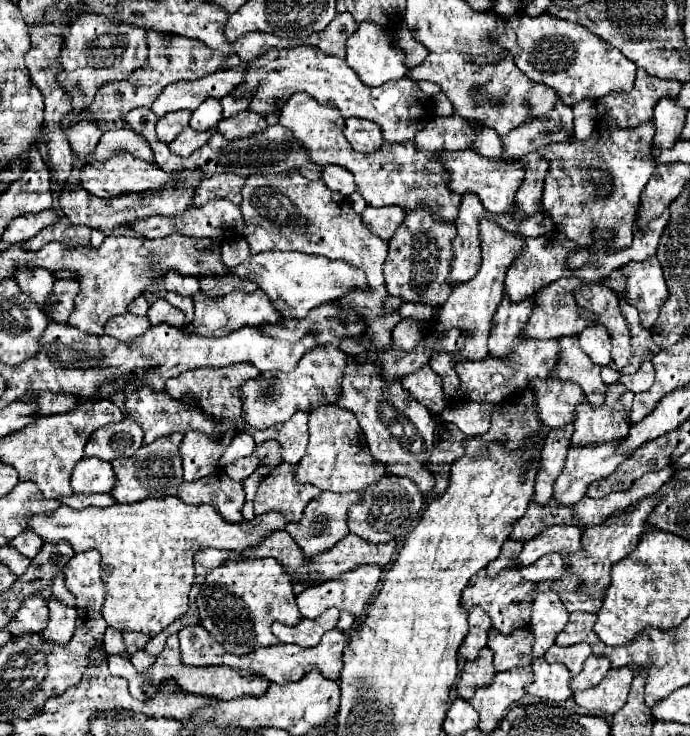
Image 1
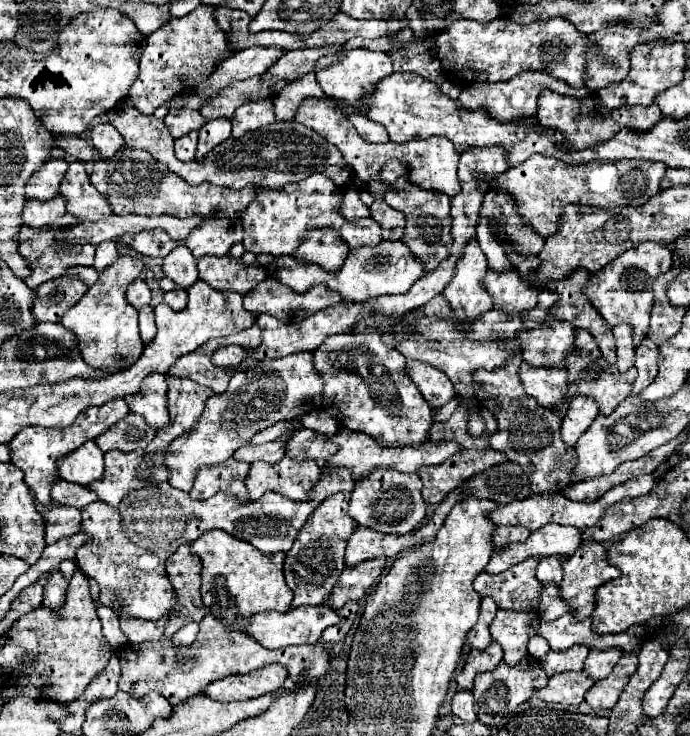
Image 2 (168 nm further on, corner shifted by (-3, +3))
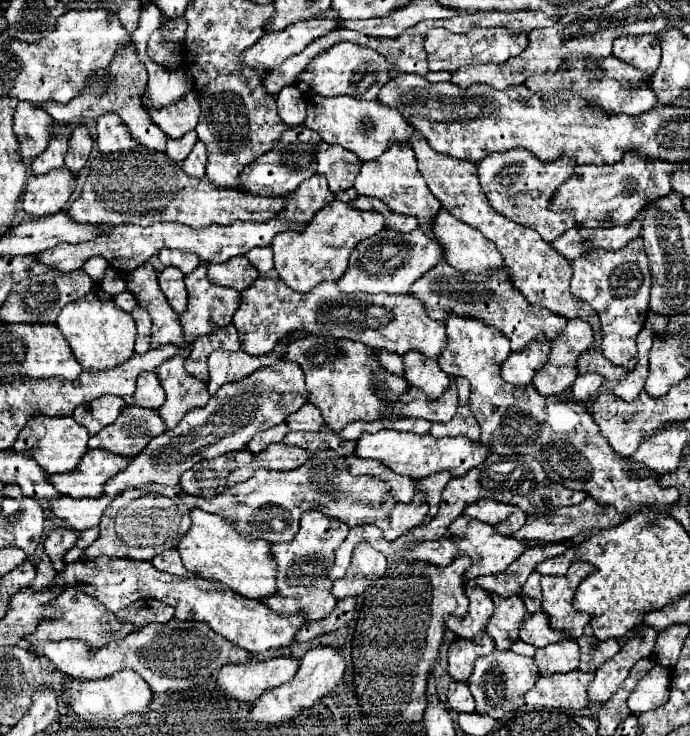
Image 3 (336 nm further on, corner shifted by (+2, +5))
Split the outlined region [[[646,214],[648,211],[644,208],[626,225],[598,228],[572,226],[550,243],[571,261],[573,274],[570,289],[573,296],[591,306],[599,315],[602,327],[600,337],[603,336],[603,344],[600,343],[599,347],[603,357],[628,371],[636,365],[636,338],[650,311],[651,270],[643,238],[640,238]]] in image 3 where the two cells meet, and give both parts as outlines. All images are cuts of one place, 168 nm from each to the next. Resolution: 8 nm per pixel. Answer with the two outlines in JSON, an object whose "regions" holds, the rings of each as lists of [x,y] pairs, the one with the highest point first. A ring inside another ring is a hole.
{"regions":[[[[641,210],[637,217],[626,225],[585,228],[572,226],[550,243],[557,252],[572,261],[585,256],[591,249],[620,250],[629,241],[640,237],[648,211]]],[[[643,238],[631,240],[620,250],[591,249],[581,258],[571,261],[573,270],[570,289],[575,298],[591,306],[599,315],[603,336],[604,358],[628,371],[633,370],[638,359],[636,338],[644,327],[650,302],[652,285],[649,259],[645,252]]]]}

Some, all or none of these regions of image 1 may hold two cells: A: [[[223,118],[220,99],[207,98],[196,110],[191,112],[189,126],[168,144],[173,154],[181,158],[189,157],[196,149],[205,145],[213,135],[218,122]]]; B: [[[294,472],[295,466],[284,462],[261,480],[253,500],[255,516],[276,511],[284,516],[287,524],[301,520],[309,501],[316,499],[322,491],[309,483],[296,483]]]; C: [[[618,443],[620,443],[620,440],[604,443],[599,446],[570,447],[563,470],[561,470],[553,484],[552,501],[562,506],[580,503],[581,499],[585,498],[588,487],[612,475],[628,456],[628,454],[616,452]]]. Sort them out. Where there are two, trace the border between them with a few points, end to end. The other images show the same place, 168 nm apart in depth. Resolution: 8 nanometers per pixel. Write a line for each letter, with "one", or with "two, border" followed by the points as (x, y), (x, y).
A: two, border (189, 126), (197, 130), (214, 130)
B: one
C: one

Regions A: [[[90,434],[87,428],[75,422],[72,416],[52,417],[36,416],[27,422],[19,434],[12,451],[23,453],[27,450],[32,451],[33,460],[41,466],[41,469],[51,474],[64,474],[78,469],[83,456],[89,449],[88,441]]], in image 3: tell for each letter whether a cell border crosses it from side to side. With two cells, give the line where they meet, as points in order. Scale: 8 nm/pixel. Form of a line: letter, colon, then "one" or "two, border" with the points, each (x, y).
A: one

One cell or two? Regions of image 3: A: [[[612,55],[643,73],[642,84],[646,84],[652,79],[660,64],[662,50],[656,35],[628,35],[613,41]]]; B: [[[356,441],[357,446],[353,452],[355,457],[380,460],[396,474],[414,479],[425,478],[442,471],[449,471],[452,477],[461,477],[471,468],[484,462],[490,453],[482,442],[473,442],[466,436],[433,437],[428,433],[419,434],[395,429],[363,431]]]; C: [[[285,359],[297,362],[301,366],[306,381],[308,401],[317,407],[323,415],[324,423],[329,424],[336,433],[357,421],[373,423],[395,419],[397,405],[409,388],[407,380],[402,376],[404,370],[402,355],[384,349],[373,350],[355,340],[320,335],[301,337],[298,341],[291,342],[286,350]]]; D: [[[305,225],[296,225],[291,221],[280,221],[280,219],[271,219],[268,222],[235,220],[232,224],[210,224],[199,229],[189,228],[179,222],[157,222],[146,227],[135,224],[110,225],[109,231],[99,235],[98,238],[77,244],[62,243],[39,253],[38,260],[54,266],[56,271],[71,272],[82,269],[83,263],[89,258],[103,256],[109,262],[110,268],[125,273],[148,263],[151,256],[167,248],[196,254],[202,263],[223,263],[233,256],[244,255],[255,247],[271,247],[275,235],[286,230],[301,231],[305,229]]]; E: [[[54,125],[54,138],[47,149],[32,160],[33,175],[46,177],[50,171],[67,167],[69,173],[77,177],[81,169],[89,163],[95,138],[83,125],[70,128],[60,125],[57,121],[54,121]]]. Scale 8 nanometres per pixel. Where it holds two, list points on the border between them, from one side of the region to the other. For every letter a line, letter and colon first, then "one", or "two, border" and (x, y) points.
A: one
B: one
C: two, border (373, 350), (378, 357), (378, 361), (386, 369), (401, 375)
D: one
E: two, border (71, 128), (66, 154), (63, 159), (64, 166)

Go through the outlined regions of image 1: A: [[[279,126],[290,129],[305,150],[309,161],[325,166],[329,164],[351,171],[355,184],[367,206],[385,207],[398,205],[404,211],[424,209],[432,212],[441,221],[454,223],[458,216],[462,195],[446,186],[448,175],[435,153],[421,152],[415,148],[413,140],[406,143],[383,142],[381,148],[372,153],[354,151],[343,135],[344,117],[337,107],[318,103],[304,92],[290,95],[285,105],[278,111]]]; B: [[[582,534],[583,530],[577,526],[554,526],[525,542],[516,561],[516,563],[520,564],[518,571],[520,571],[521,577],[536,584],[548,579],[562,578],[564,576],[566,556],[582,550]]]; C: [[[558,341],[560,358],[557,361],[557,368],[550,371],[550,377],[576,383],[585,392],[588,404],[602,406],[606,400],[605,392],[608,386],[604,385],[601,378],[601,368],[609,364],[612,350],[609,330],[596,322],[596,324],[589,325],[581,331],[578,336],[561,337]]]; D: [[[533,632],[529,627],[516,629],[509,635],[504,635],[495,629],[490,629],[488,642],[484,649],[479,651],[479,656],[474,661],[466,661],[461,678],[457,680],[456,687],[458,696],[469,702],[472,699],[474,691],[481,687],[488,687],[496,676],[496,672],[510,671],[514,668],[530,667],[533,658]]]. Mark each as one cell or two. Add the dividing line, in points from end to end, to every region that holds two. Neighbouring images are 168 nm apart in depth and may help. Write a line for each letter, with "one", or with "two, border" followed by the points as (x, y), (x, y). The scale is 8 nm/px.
A: one
B: two, border (564, 559), (559, 553), (553, 551), (540, 556), (530, 564), (520, 566)
C: two, border (578, 336), (580, 348), (594, 362), (601, 366)
D: two, border (486, 645), (493, 654), (492, 664), (495, 672)

